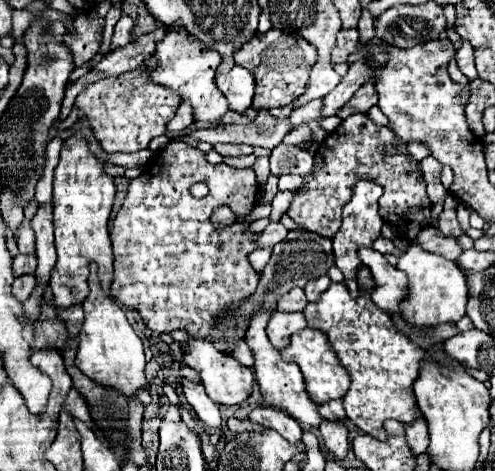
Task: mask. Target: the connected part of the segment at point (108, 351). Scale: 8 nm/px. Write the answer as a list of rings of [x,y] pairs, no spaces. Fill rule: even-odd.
[[[90,264],[90,294],[84,300],[84,322],[78,334],[78,350],[76,350],[76,366],[82,374],[86,374],[90,380],[96,380],[98,384],[116,388],[124,396],[134,396],[140,390],[148,388],[148,380],[144,376],[144,350],[142,340],[136,336],[134,328],[126,320],[124,310],[102,290],[98,276],[96,276],[96,264]],[[96,364],[96,366],[86,366]]]

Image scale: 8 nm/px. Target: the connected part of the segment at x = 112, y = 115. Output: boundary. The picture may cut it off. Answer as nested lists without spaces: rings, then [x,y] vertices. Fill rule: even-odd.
[[[146,60],[144,66],[138,70],[90,84],[84,92],[76,96],[76,106],[84,110],[96,140],[108,154],[138,152],[148,148],[152,138],[162,136],[166,132],[166,124],[174,118],[178,110],[178,94],[170,94],[168,88],[158,86],[150,82],[150,78],[146,78],[148,64],[150,62]]]

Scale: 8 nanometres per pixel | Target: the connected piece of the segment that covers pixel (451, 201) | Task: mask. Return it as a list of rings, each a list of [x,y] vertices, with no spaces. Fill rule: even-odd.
[[[448,194],[446,202],[444,202],[444,212],[438,218],[438,228],[442,230],[442,234],[458,238],[458,236],[462,236],[466,232],[464,232],[464,228],[456,220],[456,208],[458,208],[458,200],[452,194]]]

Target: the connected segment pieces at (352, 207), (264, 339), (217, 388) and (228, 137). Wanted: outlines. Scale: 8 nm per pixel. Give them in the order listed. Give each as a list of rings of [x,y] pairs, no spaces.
[[[360,180],[358,186],[354,186],[352,200],[342,208],[344,220],[332,242],[334,242],[334,264],[340,268],[340,272],[344,274],[346,280],[354,280],[358,268],[362,266],[362,262],[358,258],[358,248],[372,246],[380,234],[380,228],[384,226],[384,222],[378,214],[378,198],[380,196],[382,196],[382,188],[378,184],[374,184],[372,180]]]
[[[258,312],[258,314],[252,318],[250,328],[248,328],[248,332],[246,332],[246,342],[248,342],[248,346],[254,350],[254,358],[256,358],[254,372],[256,372],[258,384],[260,384],[260,392],[262,392],[264,404],[284,410],[286,414],[290,414],[290,416],[292,416],[294,420],[298,420],[300,424],[318,426],[324,418],[318,414],[316,404],[314,404],[312,400],[308,400],[306,388],[304,388],[304,380],[302,380],[302,374],[300,374],[298,366],[284,362],[282,356],[280,356],[280,352],[274,350],[274,346],[270,344],[268,336],[266,336],[266,324],[268,324],[268,320],[270,320],[270,312]]]
[[[190,338],[190,342],[186,344],[186,350],[184,350],[184,362],[200,374],[206,394],[216,404],[224,404],[224,406],[242,404],[254,390],[254,372],[250,368],[242,366],[234,356],[218,352],[214,346],[210,346],[210,340]]]
[[[260,110],[258,118],[246,126],[228,126],[228,128],[210,128],[210,130],[196,130],[190,136],[202,142],[230,142],[230,144],[248,144],[272,150],[278,146],[284,136],[292,130],[290,120],[278,120],[268,110]]]

